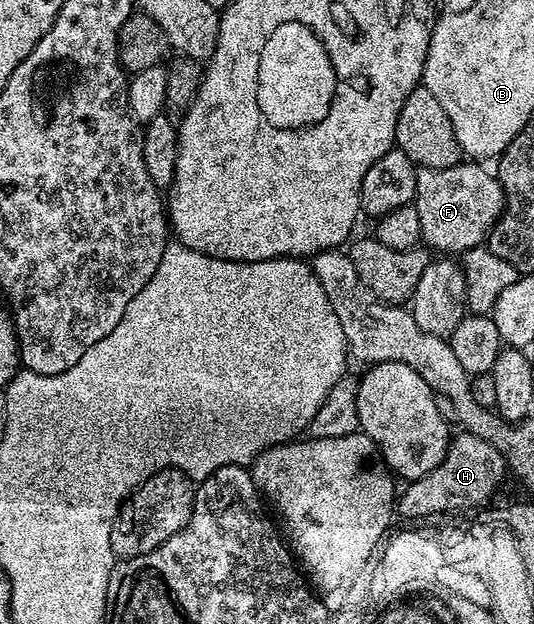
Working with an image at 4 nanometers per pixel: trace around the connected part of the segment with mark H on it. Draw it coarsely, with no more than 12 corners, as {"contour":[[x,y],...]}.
{"contour":[[453,437],[446,456],[398,498],[404,518],[480,506],[502,459],[486,440]]}

